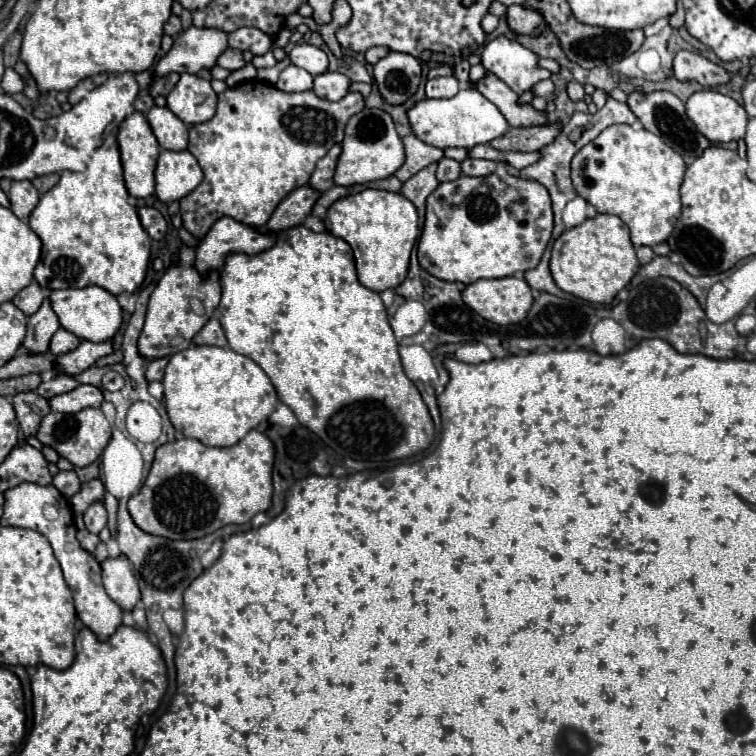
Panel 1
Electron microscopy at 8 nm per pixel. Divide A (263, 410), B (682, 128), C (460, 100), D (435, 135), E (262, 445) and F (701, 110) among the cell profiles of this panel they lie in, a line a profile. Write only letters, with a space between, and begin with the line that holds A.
A
B
C D
E
F

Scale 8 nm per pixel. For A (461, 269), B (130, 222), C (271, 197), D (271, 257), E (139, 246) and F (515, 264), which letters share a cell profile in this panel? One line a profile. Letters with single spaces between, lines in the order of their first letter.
A F
B E
C
D

